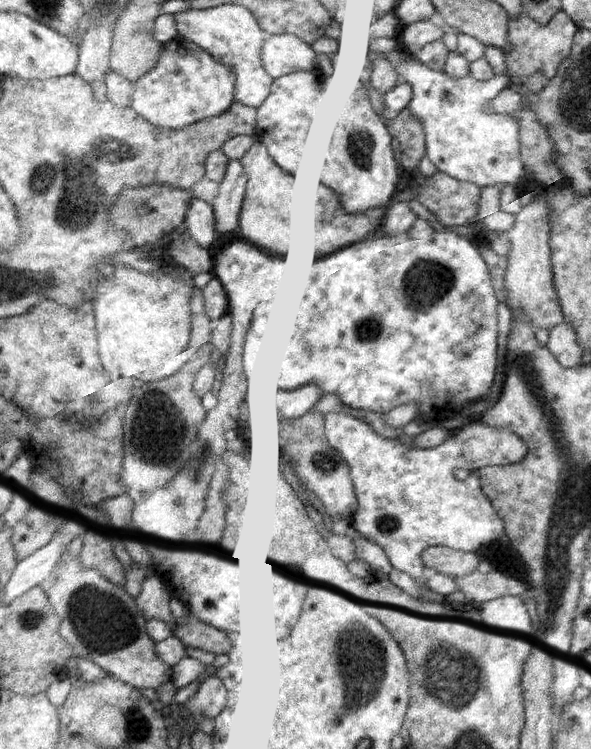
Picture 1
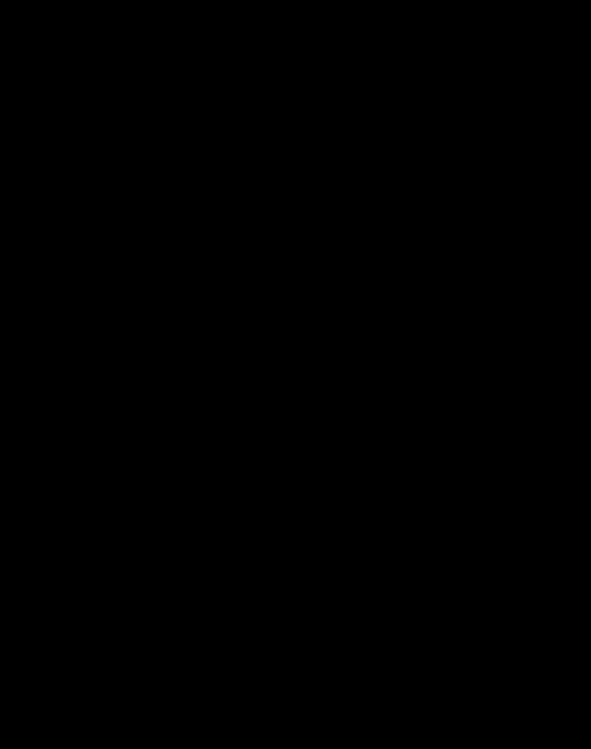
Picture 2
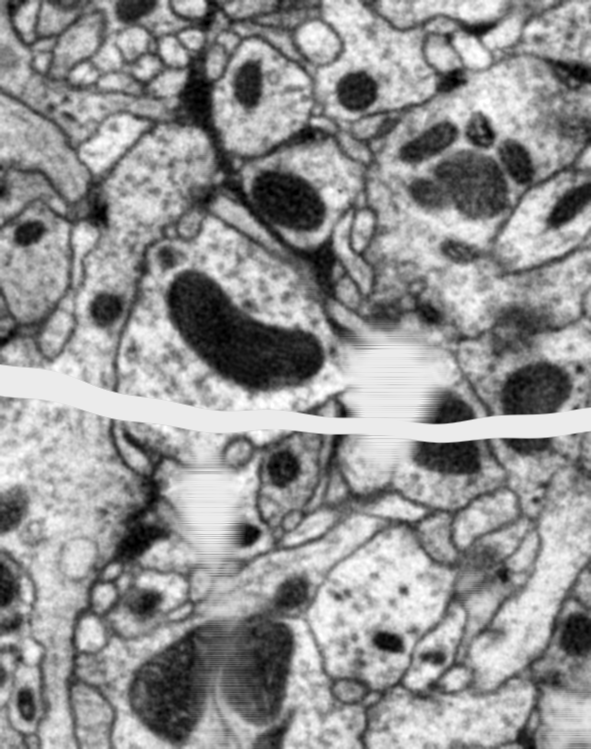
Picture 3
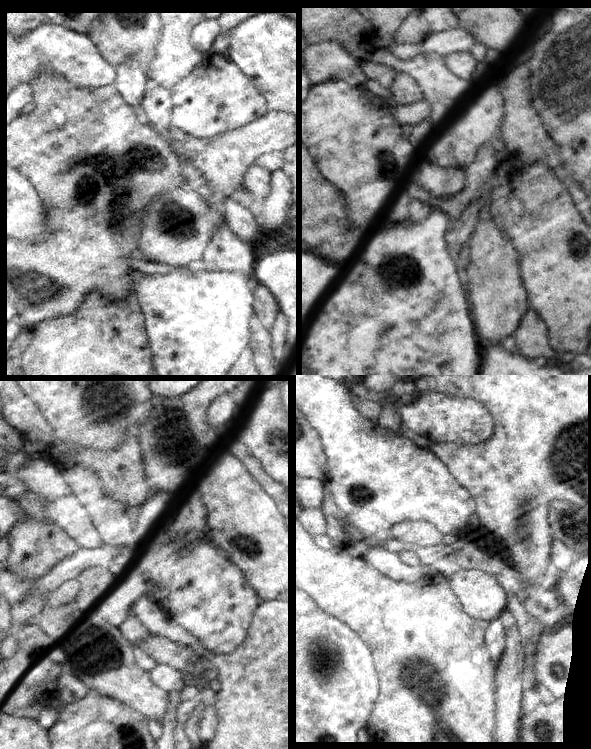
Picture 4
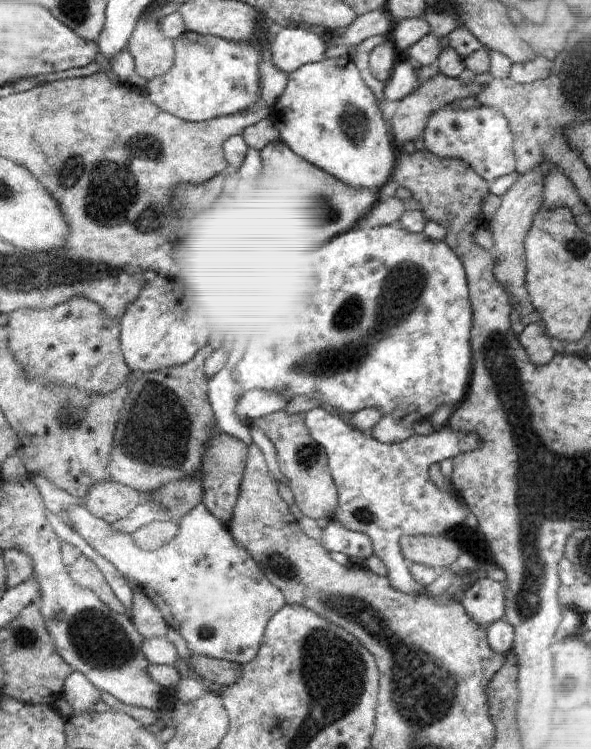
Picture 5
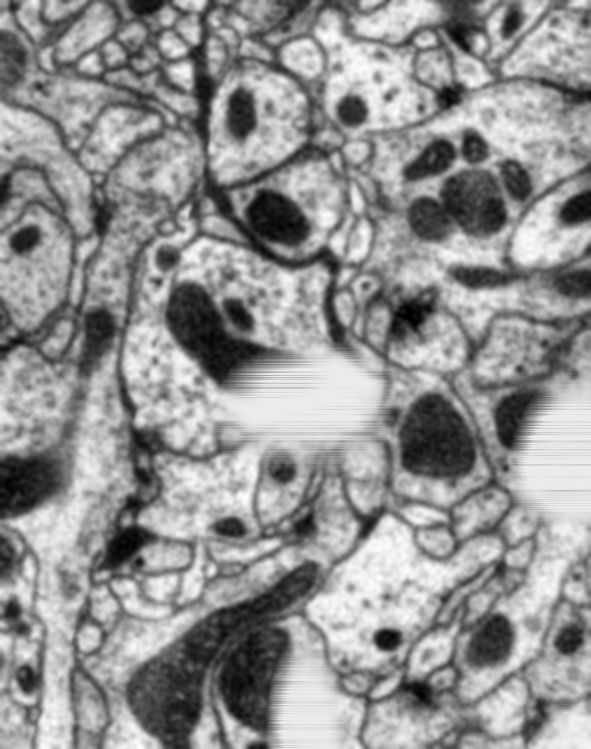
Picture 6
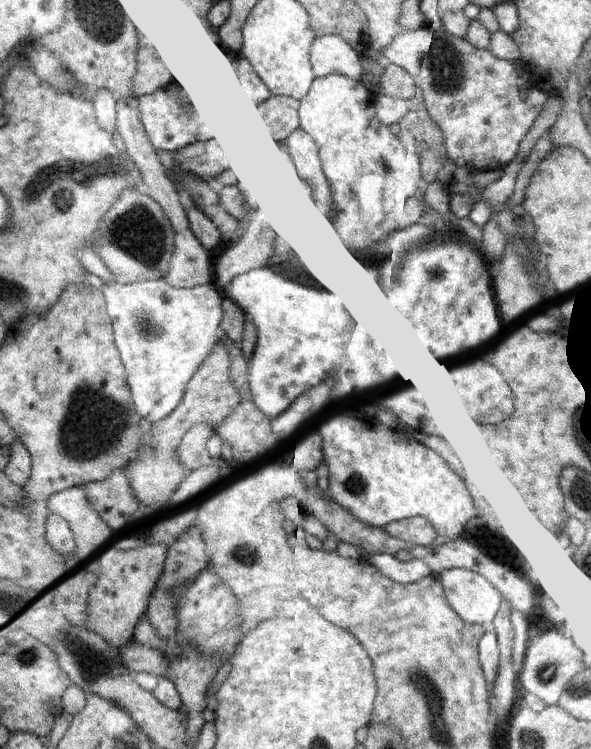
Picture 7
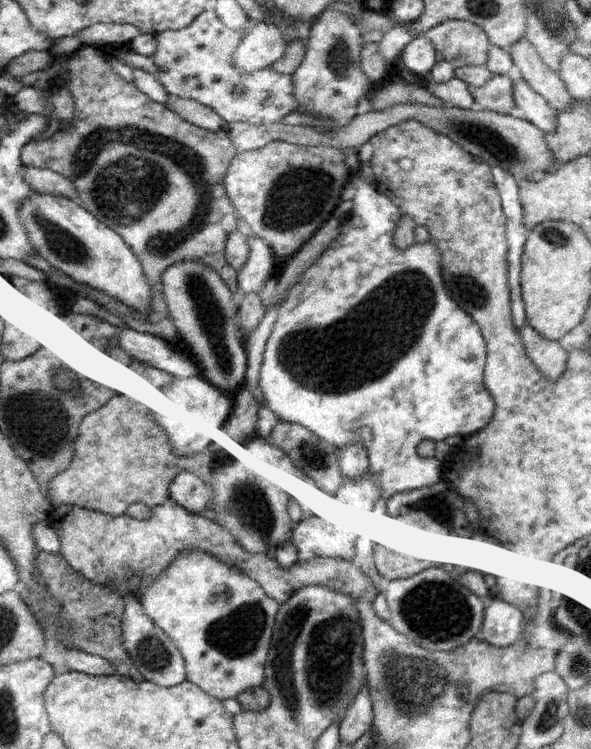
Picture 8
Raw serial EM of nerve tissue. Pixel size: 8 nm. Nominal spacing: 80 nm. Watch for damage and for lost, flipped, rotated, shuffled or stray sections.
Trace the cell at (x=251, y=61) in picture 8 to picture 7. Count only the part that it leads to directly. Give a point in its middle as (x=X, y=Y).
(x=333, y=54)

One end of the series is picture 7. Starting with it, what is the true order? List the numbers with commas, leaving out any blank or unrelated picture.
7, 4, 1, 5, 6, 3, 8

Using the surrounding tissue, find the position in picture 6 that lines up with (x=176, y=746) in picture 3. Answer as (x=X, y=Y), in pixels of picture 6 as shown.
(x=174, y=745)

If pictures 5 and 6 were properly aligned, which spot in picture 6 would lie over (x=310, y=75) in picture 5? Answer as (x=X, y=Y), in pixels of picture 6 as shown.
(x=277, y=83)

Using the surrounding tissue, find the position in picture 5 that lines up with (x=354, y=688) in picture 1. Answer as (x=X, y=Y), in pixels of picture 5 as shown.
(x=328, y=698)

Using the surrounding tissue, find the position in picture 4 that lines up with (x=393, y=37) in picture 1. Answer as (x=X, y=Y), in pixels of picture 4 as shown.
(x=413, y=47)

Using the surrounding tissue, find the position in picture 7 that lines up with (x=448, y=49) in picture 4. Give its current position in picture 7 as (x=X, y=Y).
(x=441, y=15)

